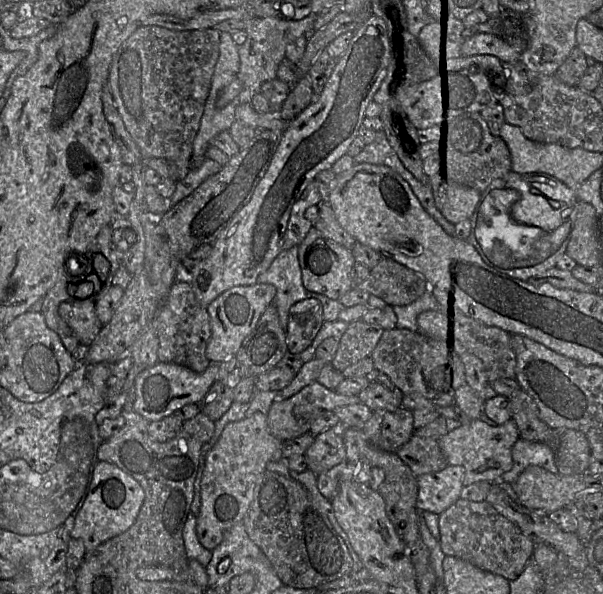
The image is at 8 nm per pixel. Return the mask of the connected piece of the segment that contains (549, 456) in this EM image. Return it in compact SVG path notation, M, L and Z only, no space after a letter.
M520 438L512 448L512 459L512 469L504 473L499 482L494 482L493 484L500 485L516 501L518 501L518 498L511 484L516 482L527 467L539 466L553 474L558 474L554 450L545 443L526 441Z

